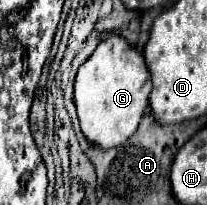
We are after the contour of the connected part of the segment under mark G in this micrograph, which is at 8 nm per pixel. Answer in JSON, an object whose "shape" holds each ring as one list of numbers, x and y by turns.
{"shape":[[121,35,105,37,75,77,75,107,83,135,103,149,119,147,135,131,149,105,151,75,143,55]]}

